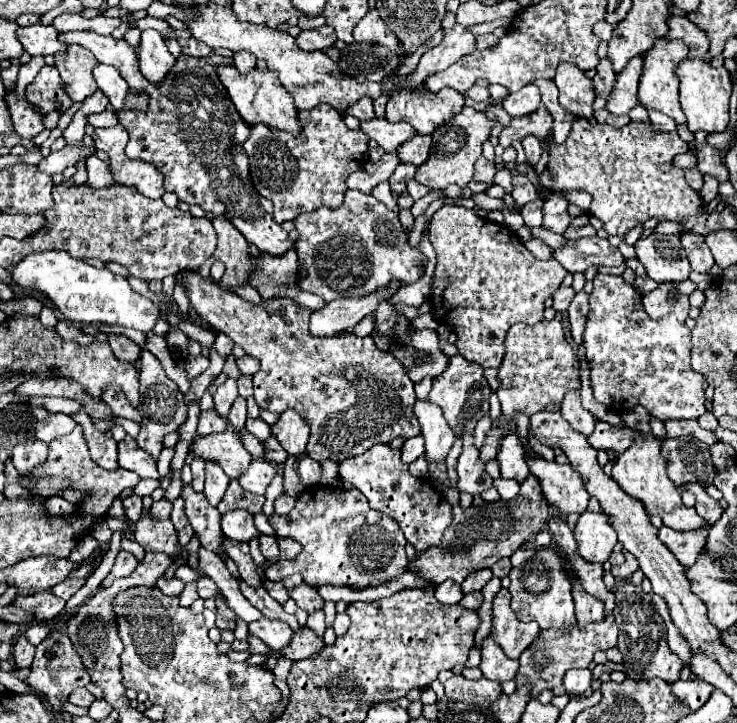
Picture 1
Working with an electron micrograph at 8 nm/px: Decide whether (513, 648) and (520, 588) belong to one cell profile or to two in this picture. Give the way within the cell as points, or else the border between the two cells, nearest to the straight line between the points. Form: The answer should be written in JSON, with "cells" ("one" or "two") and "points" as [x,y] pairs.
{"cells":"two","points":[[509,588],[512,597],[510,606],[517,614],[517,617],[522,622],[537,621],[542,630]]}

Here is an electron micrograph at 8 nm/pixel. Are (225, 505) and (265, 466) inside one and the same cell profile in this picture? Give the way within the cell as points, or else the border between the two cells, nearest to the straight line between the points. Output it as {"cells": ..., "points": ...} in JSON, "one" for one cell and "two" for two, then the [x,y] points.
{"cells":"two","points":[[239,480],[239,483],[243,486],[243,489],[245,491],[255,494],[256,496],[265,496]]}

